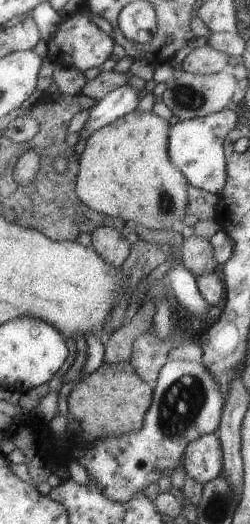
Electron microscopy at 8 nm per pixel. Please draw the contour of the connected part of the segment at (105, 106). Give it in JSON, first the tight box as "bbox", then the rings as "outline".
{"bbox":[83,85,141,132],"outline":[[[128,85],[118,86],[113,91],[108,92],[102,99],[99,99],[87,113],[87,121],[83,128],[87,132],[95,132],[101,127],[108,125],[135,110],[141,91],[135,90]]]}

